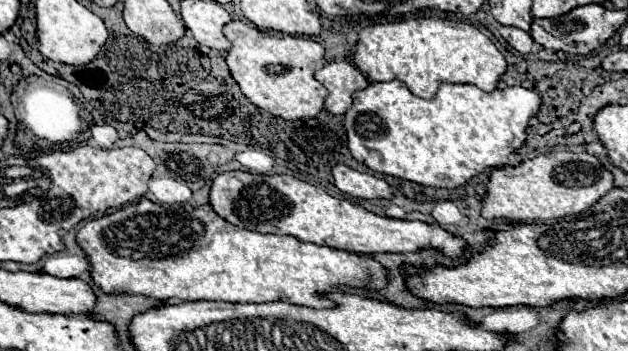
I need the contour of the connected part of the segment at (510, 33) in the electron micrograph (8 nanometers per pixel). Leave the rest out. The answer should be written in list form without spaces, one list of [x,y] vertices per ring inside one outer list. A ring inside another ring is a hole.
[[[498,24],[496,28],[500,30],[502,38],[504,38],[512,48],[516,48],[516,50],[522,52],[522,54],[530,54],[534,40],[532,40],[532,36],[530,36],[528,32],[518,30],[518,28],[512,28],[512,26],[500,26],[500,24]]]

